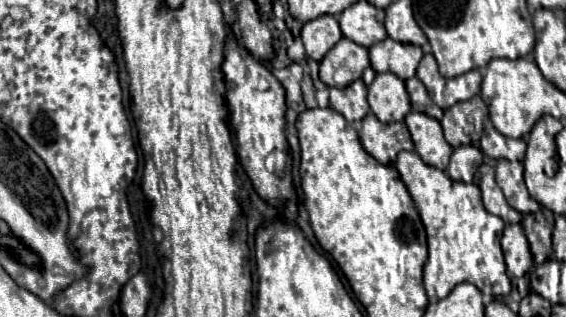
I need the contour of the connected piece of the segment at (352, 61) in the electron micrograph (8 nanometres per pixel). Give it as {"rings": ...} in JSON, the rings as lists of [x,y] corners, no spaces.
{"rings":[[[341,39],[319,63],[319,77],[327,87],[335,87],[335,71],[339,67],[345,67],[353,73],[353,79],[359,79],[365,71],[365,67],[369,67],[369,57],[367,57],[367,49],[353,43],[351,39]]]}

